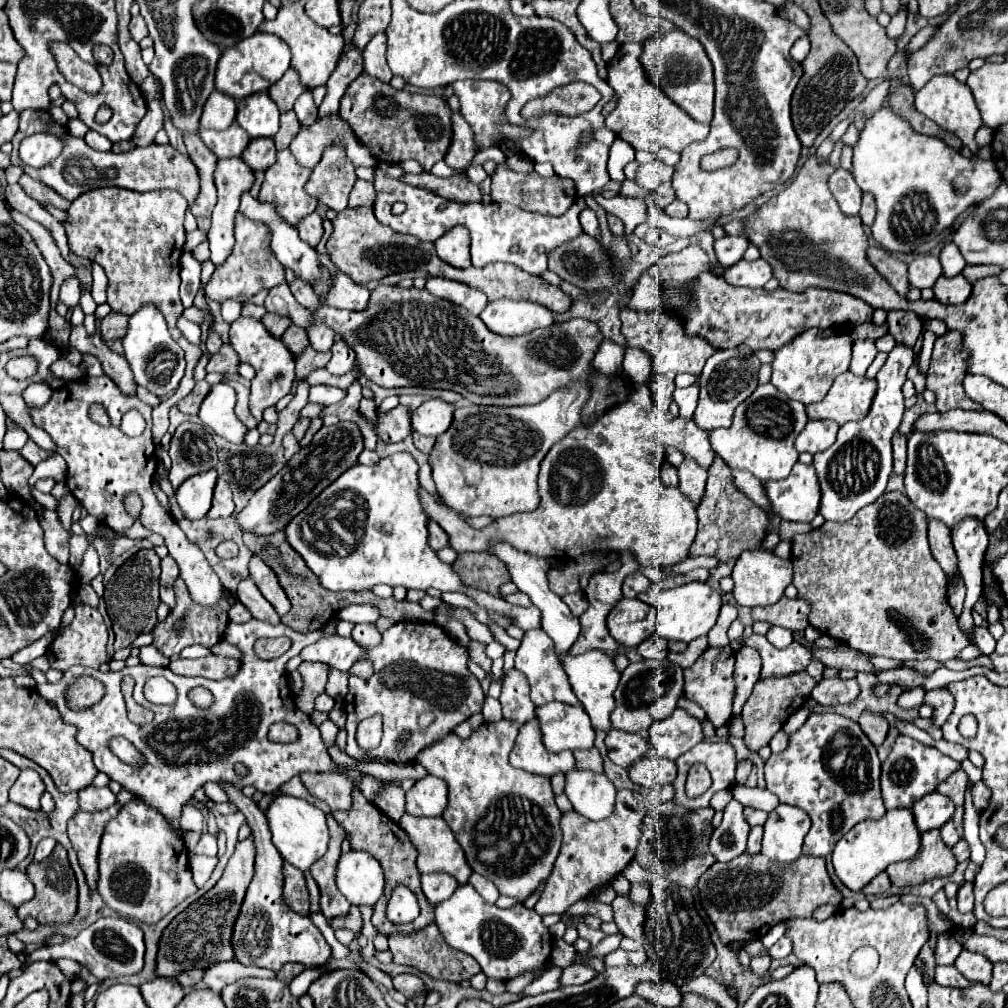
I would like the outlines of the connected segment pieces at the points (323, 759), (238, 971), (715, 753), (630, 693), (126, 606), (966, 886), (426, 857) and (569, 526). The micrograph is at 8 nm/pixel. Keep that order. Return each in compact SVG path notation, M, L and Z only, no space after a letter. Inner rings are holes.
M334 616L324 628L312 630L306 634L300 634L284 624L272 626L272 624L266 624L260 620L250 620L244 624L230 622L226 626L224 640L238 646L242 650L244 658L240 664L240 672L236 676L224 678L224 680L208 680L208 678L200 678L200 676L180 676L180 674L174 674L170 668L150 668L144 664L138 664L132 668L126 666L120 672L112 672L112 670L102 672L102 670L94 670L94 668L74 666L72 670L64 672L64 678L60 682L56 682L56 684L46 682L46 684L36 686L36 690L42 698L46 698L50 704L54 704L58 708L58 712L62 714L62 718L66 722L72 722L74 726L78 726L76 738L84 748L88 748L92 752L94 764L100 772L108 774L110 780L120 782L122 788L130 790L136 798L148 800L150 806L156 806L162 814L166 814L168 822L172 822L172 826L176 826L178 830L180 830L182 804L186 804L192 798L192 794L208 780L212 780L212 782L228 780L238 788L254 786L262 794L272 794L284 782L294 778L296 774L338 772L338 774L348 776L352 780L354 788L358 788L364 794L364 798L374 804L376 796L384 790L384 780L364 774L360 770L348 770L348 768L334 764L334 760L326 752L326 744L322 742L320 730L310 722L308 714L296 710L294 700L290 698L294 694L288 690L288 678L286 678L286 670L284 670L284 664L288 662L288 658L300 654L302 648L306 648L308 644L314 644L322 636L336 634L338 622L340 622L340 616ZM258 636L286 636L292 640L292 646L288 648L288 652L284 652L276 660L260 660L254 654L254 642L258 640ZM124 674L134 676L136 702L140 706L148 706L154 712L152 724L136 726L128 720L124 698L120 692L120 682L122 682ZM82 676L92 676L92 678L100 680L106 686L106 694L98 704L94 704L90 708L72 710L66 700L66 690L70 688L70 684L76 682L76 678L82 678ZM152 676L164 676L166 680L170 680L176 686L178 698L172 706L150 704L144 698L142 688L144 688L146 680ZM196 686L204 686L214 694L214 706L210 710L194 708L192 702L188 700L188 690L196 688ZM276 722L288 722L288 724L296 726L298 728L296 742L282 744L282 742L268 740L268 730ZM114 736L124 736L126 740L130 740L146 756L146 764L142 768L124 764L108 746ZM180 764L186 766L188 772L180 772ZM236 764L244 764L248 774L246 776L236 774L236 770L234 770Z
M236 960L228 962L216 962L210 968L206 968L202 982L212 988L214 992L220 992L228 982L234 982L236 978L242 976L260 976L260 978L276 978L274 970L262 970L262 968L246 968Z
M700 742L700 746L694 746L688 750L688 754L682 754L676 758L678 766L678 778L674 782L674 802L678 806L684 806L688 810L698 810L710 806L710 798L720 790L732 790L736 786L736 750L730 742ZM704 764L708 772L712 774L712 786L698 796L696 800L688 800L684 794L684 782L690 766Z
M642 660L630 664L620 678L620 684L614 692L616 708L610 714L612 728L624 732L640 732L648 736L648 728L654 720L664 720L676 710L676 700L682 694L684 678L682 668L670 660Z
M140 550L130 560L126 560L118 572L110 578L104 590L104 602L114 630L114 650L126 648L136 636L150 632L156 626L156 608L158 608L158 554L154 550Z
M964 882L958 890L958 910L960 912L972 912L974 910L974 884L972 882Z
M404 814L400 818L400 826L404 828L404 832L408 834L410 842L416 846L418 850L418 870L424 874L424 872L446 872L450 876L454 876L460 884L466 884L468 878L472 874L466 858L464 858L464 852L462 852L462 846L456 842L450 826L444 822L444 818L416 818L416 816L408 816Z
M636 384L634 386L634 392L632 392L632 396L628 398L628 402L626 402L626 406L620 406L620 408L616 408L616 410L610 410L608 414L604 414L596 424L592 424L592 426L588 426L588 428L584 428L584 426L578 426L578 428L574 428L560 444L556 444L556 446L552 446L552 450L546 454L546 458L542 460L542 464L540 464L540 476L538 476L538 492L540 492L540 506L534 510L534 512L528 512L528 514L514 514L514 516L506 516L506 518L498 518L498 520L494 520L492 524L488 524L486 528L482 528L482 530L474 530L474 528L470 528L464 520L462 520L462 516L460 514L456 514L454 510L448 510L448 506L444 506L444 504L436 504L424 490L420 490L420 496L422 496L422 502L424 502L424 510L430 514L430 518L432 520L436 520L440 526L442 526L442 530L448 534L448 538L450 538L450 546L456 550L456 552L488 552L496 542L506 542L506 544L510 544L510 546L514 546L518 552L526 552L526 554L536 554L536 558L576 558L576 556L580 556L580 554L586 554L586 552L594 552L594 550L610 550L610 552L622 552L622 554L630 554L636 562L638 562L638 566L640 568L648 568L654 567L654 568L670 568L670 566L674 566L674 564L678 564L678 562L682 562L684 558L688 558L688 550L690 550L690 546L692 546L692 542L694 542L694 536L696 536L696 508L692 506L692 502L688 502L688 498L684 498L684 494L680 494L680 490L678 488L668 488L668 486L664 486L662 482L660 482L660 466L662 466L665 463L669 463L668 460L666 460L666 448L675 448L676 446L672 447L670 444L666 444L666 440L670 440L670 436L672 436L672 432L674 432L674 420L676 418L680 417L674 417L671 420L668 420L669 418L669 407L670 404L673 402L673 392L672 392L672 398L664 398L664 408L662 406L656 406L654 402L652 402L652 394L650 394L650 390L648 390L648 386L646 384Z

